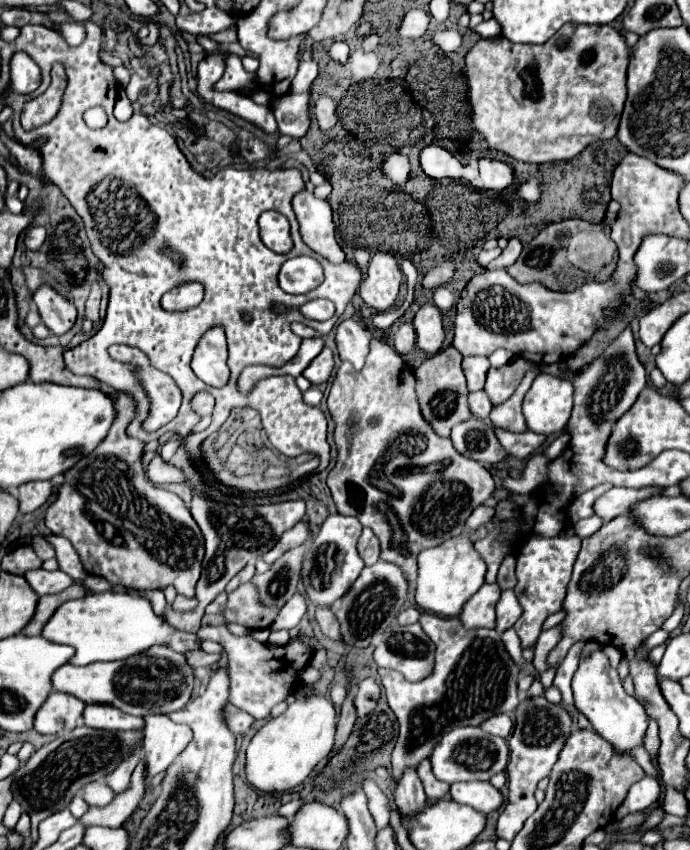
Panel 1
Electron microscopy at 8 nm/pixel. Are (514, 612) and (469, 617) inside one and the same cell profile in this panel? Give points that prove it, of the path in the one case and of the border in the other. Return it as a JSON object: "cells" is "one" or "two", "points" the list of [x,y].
{"cells":"two","points":[[496,629],[495,607],[498,603],[498,600],[500,599],[501,591]]}

